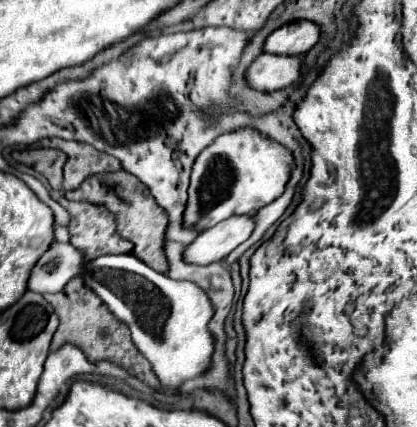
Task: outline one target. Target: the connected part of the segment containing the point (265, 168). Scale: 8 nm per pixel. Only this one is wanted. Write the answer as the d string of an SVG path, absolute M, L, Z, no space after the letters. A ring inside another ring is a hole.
M249 126L225 132L217 136L191 166L191 182L187 190L189 200L183 224L201 232L233 214L255 214L283 194L291 170L293 154L281 144L275 144L269 136L263 136Z

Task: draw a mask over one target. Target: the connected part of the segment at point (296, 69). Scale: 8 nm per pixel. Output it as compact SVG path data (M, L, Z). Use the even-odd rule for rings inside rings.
M261 54L247 70L247 82L261 92L273 92L291 86L299 80L303 56Z

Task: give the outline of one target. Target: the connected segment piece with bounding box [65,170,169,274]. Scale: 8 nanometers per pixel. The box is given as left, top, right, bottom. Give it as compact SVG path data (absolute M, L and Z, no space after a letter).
M125 170L111 172L111 174L95 174L83 180L83 184L71 192L65 192L67 200L85 200L91 204L107 206L109 212L113 212L117 220L117 232L135 244L133 254L143 260L147 266L155 268L157 272L167 272L167 256L165 256L165 230L167 230L167 214L159 204L155 204L155 198L149 194L147 186L139 182L135 176L131 176Z

